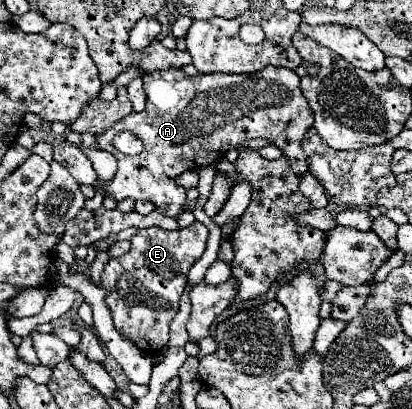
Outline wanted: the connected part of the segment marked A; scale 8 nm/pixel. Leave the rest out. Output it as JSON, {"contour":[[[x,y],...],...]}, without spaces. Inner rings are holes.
{"contour":[[[266,66],[252,74],[198,74],[190,78],[182,68],[156,70],[146,76],[146,108],[138,114],[130,114],[118,120],[112,128],[96,136],[100,148],[112,152],[118,160],[118,174],[106,184],[106,196],[116,200],[150,200],[156,212],[164,216],[178,216],[186,204],[184,192],[174,194],[174,180],[186,170],[198,170],[224,156],[230,148],[240,146],[246,138],[266,138],[278,146],[288,158],[296,176],[308,172],[306,154],[300,140],[314,124],[314,114],[302,98],[300,78],[290,68]],[[130,130],[144,142],[144,152],[138,156],[124,156],[112,146],[112,138],[118,132]],[[168,182],[170,192],[168,192]]]}

